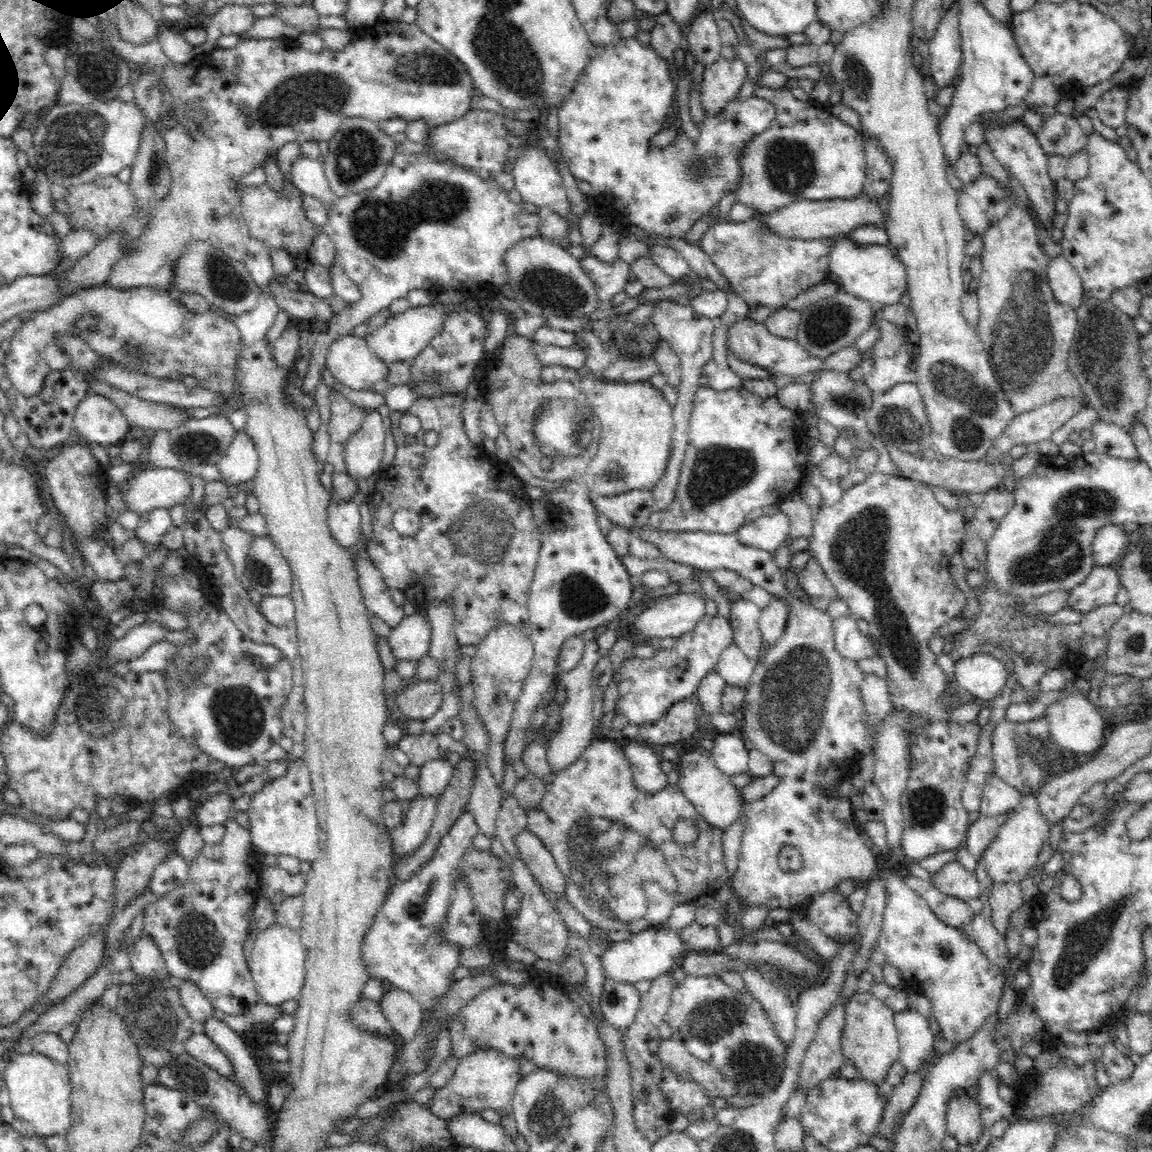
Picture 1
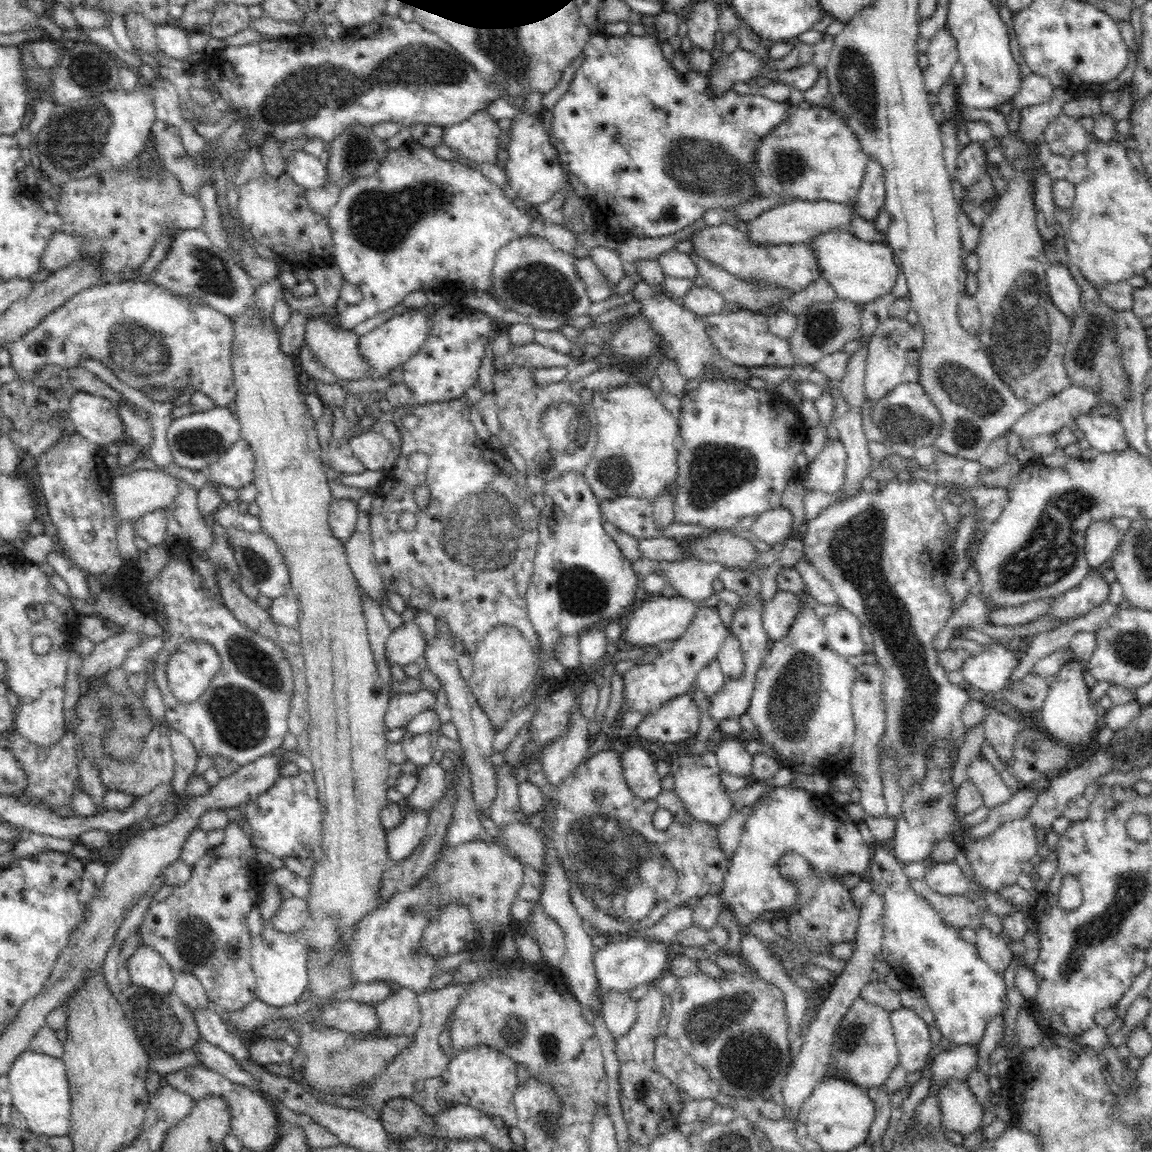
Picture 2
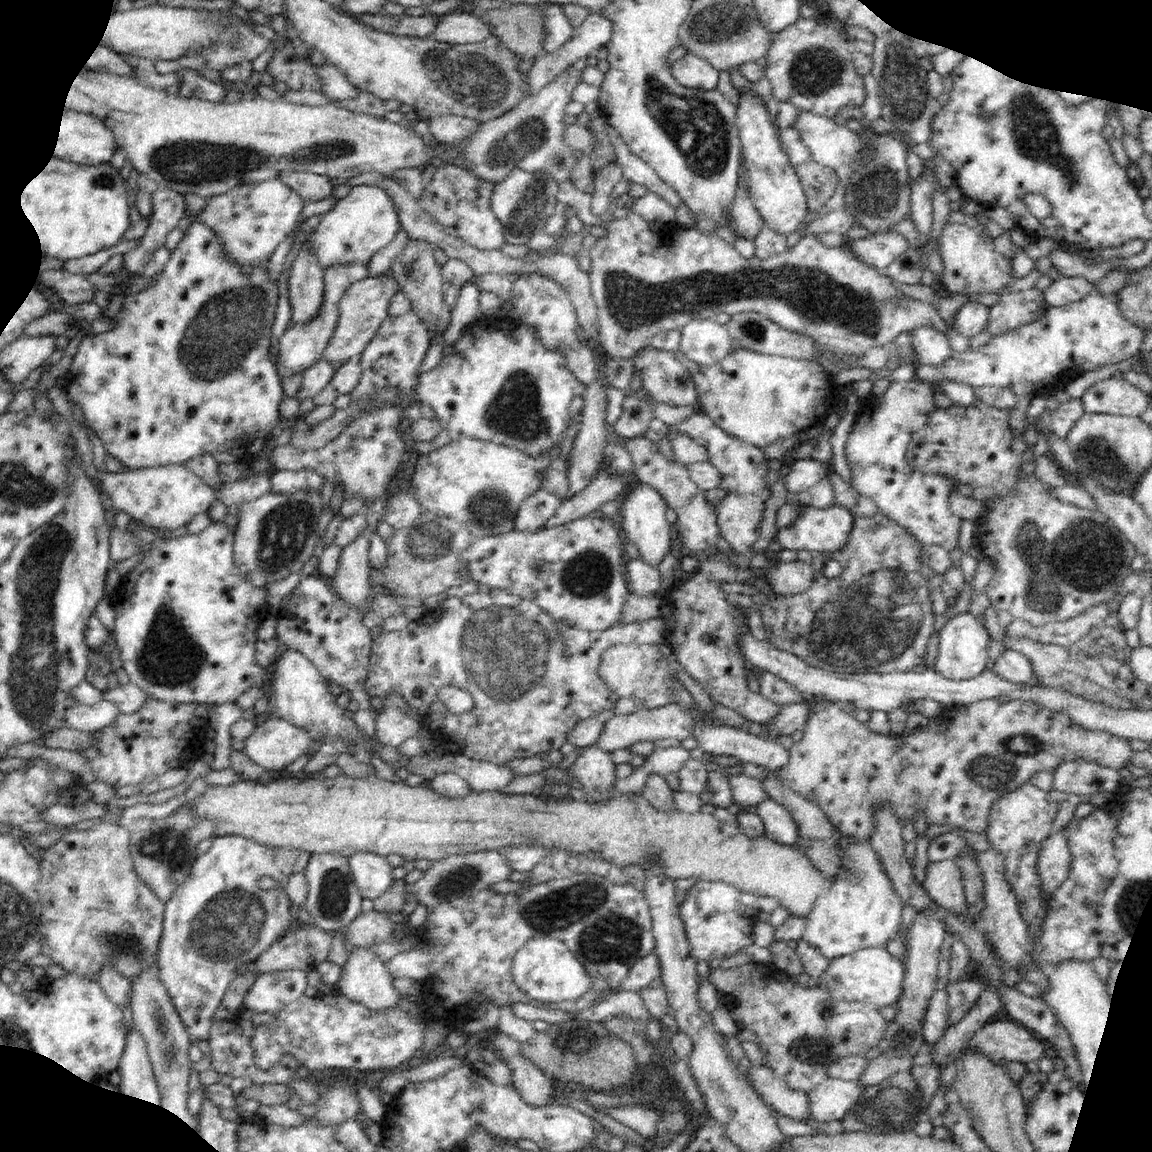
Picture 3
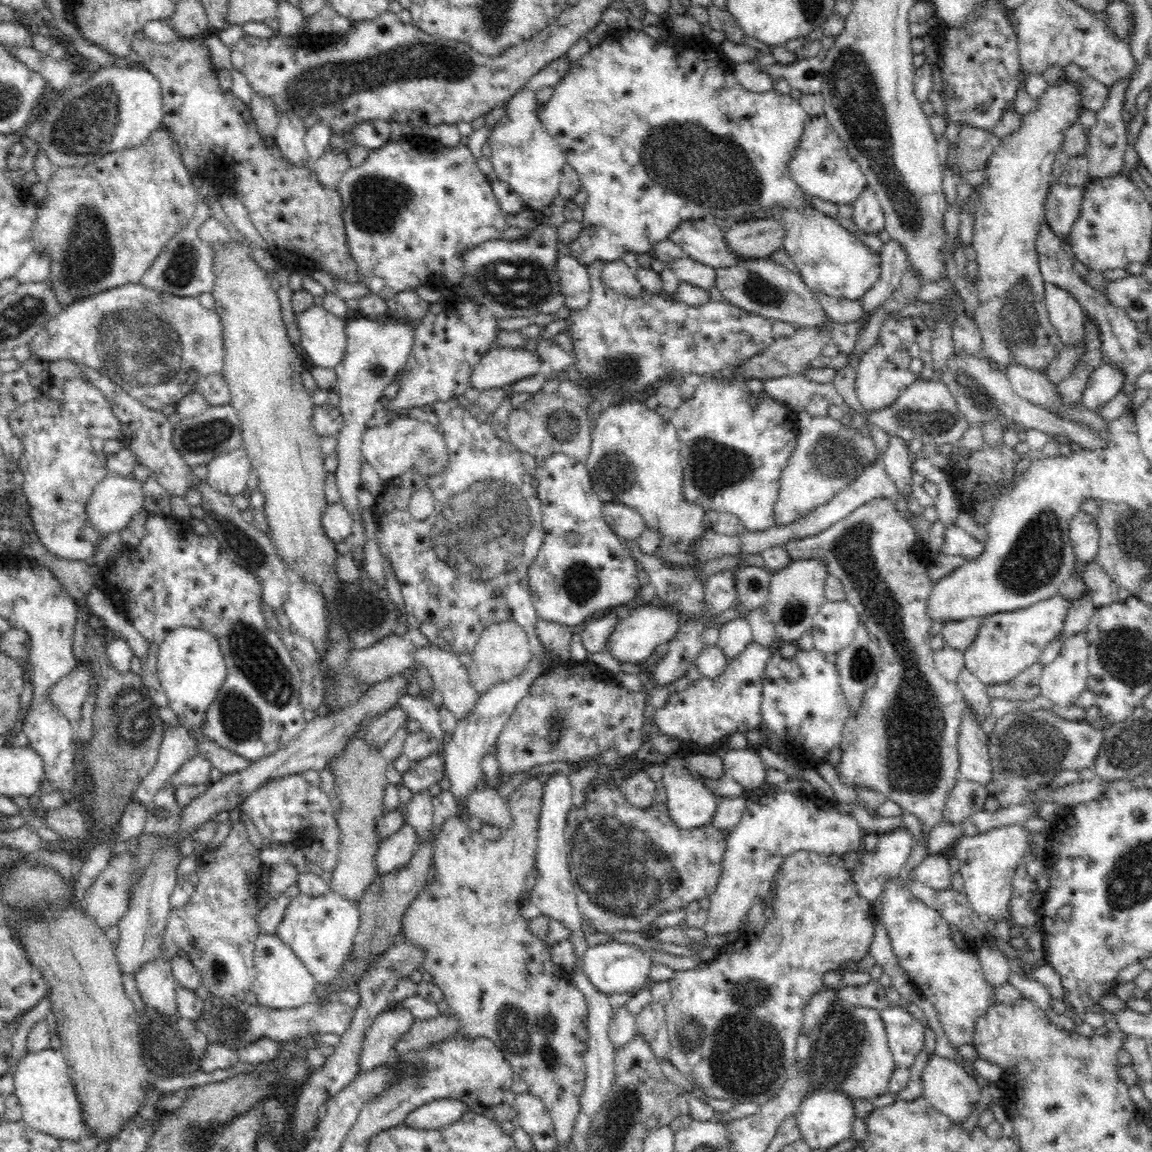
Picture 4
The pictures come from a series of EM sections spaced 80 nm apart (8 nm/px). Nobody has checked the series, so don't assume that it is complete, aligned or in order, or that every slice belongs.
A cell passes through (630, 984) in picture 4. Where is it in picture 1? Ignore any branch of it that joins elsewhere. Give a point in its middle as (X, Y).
(659, 950)

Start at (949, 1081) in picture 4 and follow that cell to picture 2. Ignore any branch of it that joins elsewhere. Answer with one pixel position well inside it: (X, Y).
(961, 1112)

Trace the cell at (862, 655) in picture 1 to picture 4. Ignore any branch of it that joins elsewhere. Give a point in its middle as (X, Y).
(835, 625)

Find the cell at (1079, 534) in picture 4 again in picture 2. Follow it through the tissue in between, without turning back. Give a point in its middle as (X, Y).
(1103, 539)

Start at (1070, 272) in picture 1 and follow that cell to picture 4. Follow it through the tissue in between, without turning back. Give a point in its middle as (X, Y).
(1068, 317)

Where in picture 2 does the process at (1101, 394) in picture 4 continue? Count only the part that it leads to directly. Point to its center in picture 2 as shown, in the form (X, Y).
(1057, 413)

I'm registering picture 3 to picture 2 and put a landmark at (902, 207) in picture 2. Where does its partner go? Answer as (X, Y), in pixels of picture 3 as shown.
(321, 155)

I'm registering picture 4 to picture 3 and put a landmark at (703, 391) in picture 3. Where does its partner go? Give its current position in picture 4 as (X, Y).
(791, 642)

